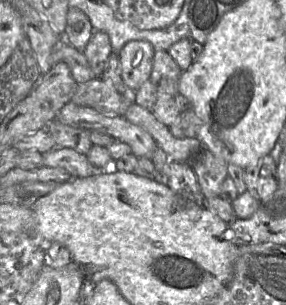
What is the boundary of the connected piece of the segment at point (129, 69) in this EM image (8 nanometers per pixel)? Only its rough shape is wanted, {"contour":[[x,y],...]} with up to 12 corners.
{"contour":[[133,40],[119,53],[122,77],[135,92],[151,77],[155,50]]}

